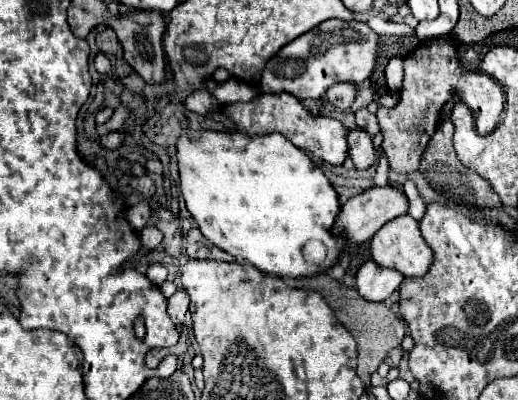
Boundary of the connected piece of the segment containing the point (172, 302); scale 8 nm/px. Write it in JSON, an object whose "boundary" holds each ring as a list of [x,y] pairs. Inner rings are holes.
{"boundary":[[[178,289],[170,299],[168,299],[168,315],[176,325],[184,323],[184,317],[188,313],[188,305],[190,305],[190,295],[186,295],[186,291]]]}

